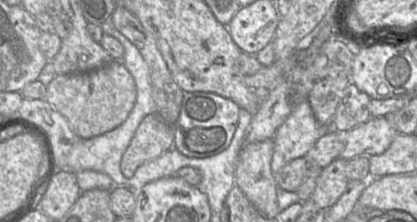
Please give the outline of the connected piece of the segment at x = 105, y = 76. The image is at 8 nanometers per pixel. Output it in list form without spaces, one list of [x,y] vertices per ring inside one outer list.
[[[113,60],[92,71],[56,75],[47,86],[45,100],[67,119],[78,137],[89,139],[115,129],[127,119],[136,101],[136,85],[122,60]]]

